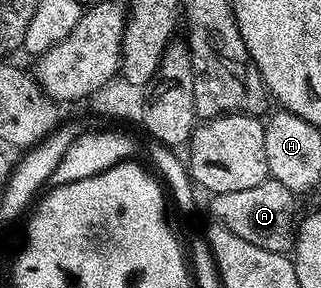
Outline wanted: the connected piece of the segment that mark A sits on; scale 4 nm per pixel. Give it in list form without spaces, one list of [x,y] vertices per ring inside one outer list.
[[[268,179],[244,191],[215,193],[209,200],[213,220],[219,225],[228,227],[228,231],[240,235],[240,239],[248,239],[248,243],[264,247],[264,251],[273,253],[289,254],[293,250],[296,240],[296,216],[294,217],[296,194],[288,191],[284,183]]]

